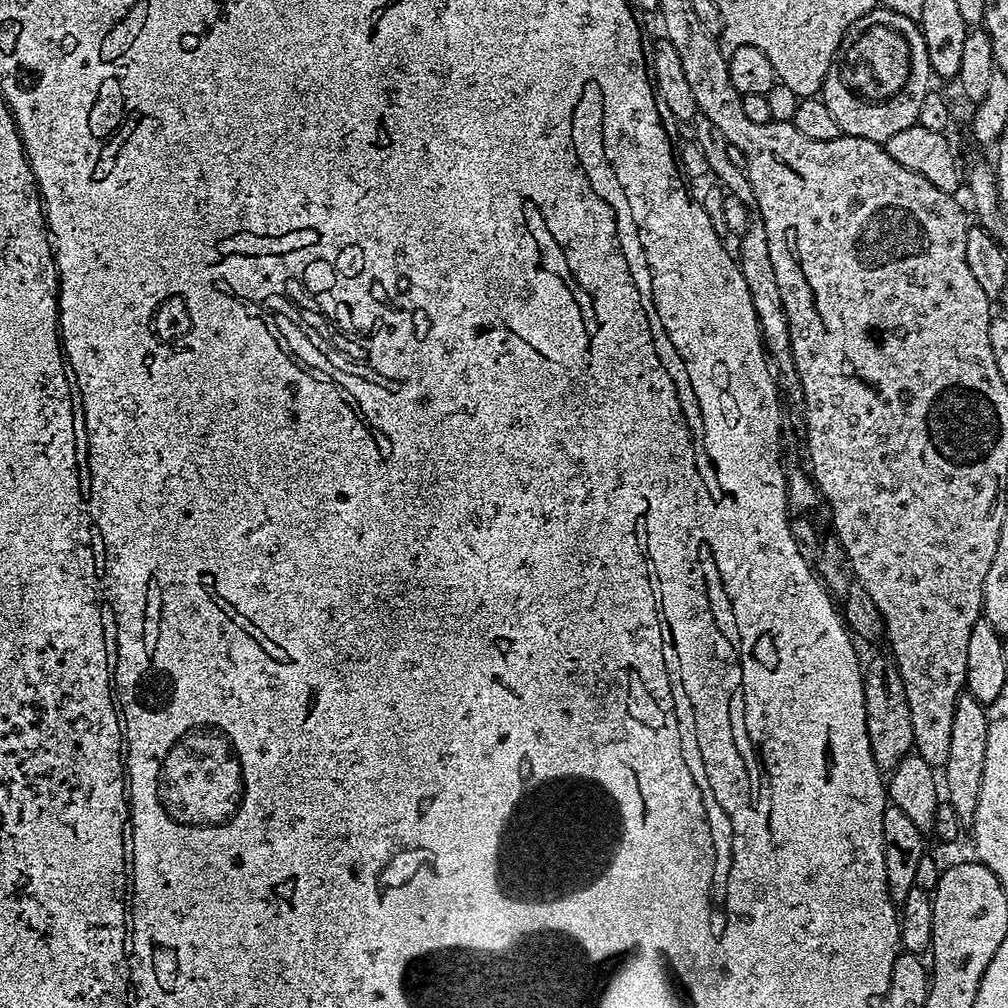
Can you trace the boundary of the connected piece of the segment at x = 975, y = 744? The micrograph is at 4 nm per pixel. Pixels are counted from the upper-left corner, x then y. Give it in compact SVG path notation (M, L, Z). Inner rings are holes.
M966 690L960 693L954 706L954 723L950 729L950 758L946 758L942 769L942 788L946 793L946 802L954 806L954 814L958 814L961 822L971 822L978 810L978 790L982 790L982 770L986 766L986 734L990 716L987 716L985 705L978 702Z

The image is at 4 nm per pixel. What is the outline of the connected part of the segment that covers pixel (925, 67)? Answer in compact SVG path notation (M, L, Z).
M877 6L858 18L858 22L854 22L846 30L824 79L822 99L830 114L834 114L834 122L838 122L843 135L883 144L884 141L894 138L894 134L906 130L906 126L916 123L922 98L926 98L931 85L928 83L933 83L933 80L930 58L926 54L926 42L920 33L919 23L903 14L895 13L894 10Z

